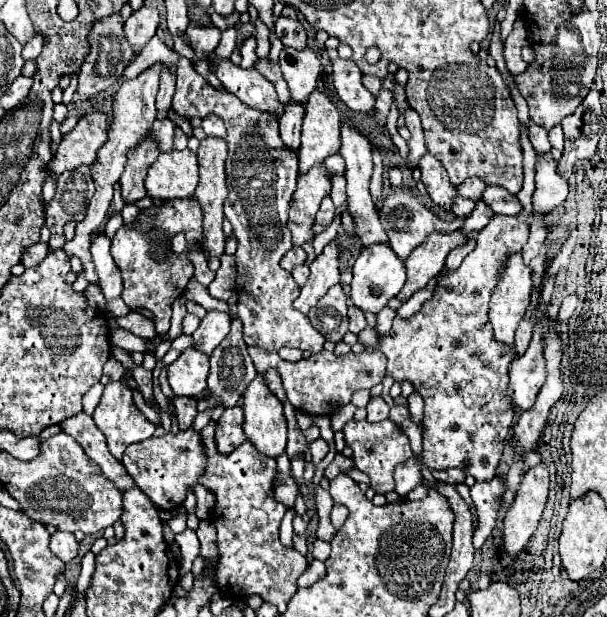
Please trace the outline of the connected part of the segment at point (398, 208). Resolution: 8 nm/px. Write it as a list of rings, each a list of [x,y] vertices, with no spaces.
[[[395,191],[395,193],[389,193],[383,201],[383,207],[379,209],[379,219],[381,219],[381,225],[385,229],[385,233],[389,235],[389,245],[391,249],[397,253],[397,257],[401,257],[403,261],[407,259],[407,255],[425,241],[427,235],[435,233],[435,231],[455,231],[457,227],[461,227],[465,223],[467,217],[457,217],[455,221],[451,223],[445,223],[441,221],[439,217],[435,217],[429,209],[425,209],[419,199],[407,191]]]

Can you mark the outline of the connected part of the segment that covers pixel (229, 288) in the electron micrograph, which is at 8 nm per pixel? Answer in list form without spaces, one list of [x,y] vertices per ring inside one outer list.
[[[221,255],[221,267],[217,271],[217,277],[207,287],[209,295],[215,297],[215,299],[221,299],[221,301],[227,301],[235,291],[233,287],[235,286],[236,276],[237,269],[233,255]]]

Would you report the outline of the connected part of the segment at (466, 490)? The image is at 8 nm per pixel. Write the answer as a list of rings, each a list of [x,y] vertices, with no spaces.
[[[457,484],[455,485],[458,493],[463,497],[469,508],[471,509],[471,513],[473,515],[474,524],[473,524],[473,532],[475,531],[475,527],[477,527],[477,512],[475,509],[475,505],[473,505],[473,501],[470,497],[470,488],[465,484]]]

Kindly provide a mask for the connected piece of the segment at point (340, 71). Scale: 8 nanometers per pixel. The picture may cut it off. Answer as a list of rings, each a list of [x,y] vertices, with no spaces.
[[[335,59],[333,63],[333,85],[337,89],[339,99],[353,111],[369,113],[373,109],[373,95],[361,83],[361,69],[353,63],[353,59]]]

